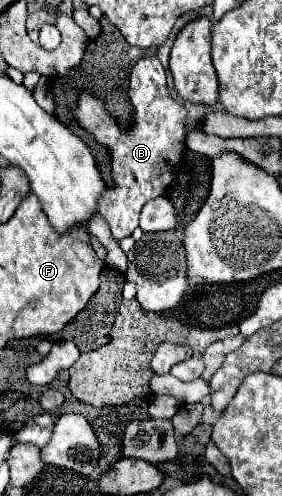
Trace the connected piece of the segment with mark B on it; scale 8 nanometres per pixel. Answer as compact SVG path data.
M157 55L139 59L131 69L129 99L133 105L133 119L127 129L117 125L117 121L107 113L103 101L89 89L77 91L77 107L73 109L77 123L109 151L115 185L103 191L99 199L99 213L109 223L117 241L133 235L133 231L139 227L141 207L147 201L165 195L165 191L173 187L177 175L181 173L179 163L183 159L187 137L187 109L171 97L165 69Z

